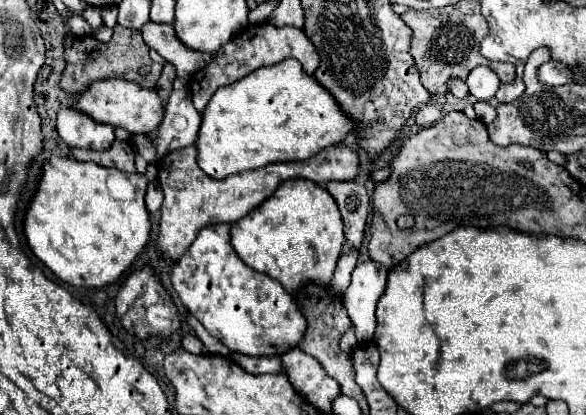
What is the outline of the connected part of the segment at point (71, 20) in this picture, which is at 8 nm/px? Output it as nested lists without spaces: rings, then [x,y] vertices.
[[[69,16],[65,21],[65,25],[68,31],[71,31],[73,34],[78,35],[78,37],[89,35],[89,31],[91,34],[91,28],[89,24],[82,16]]]

